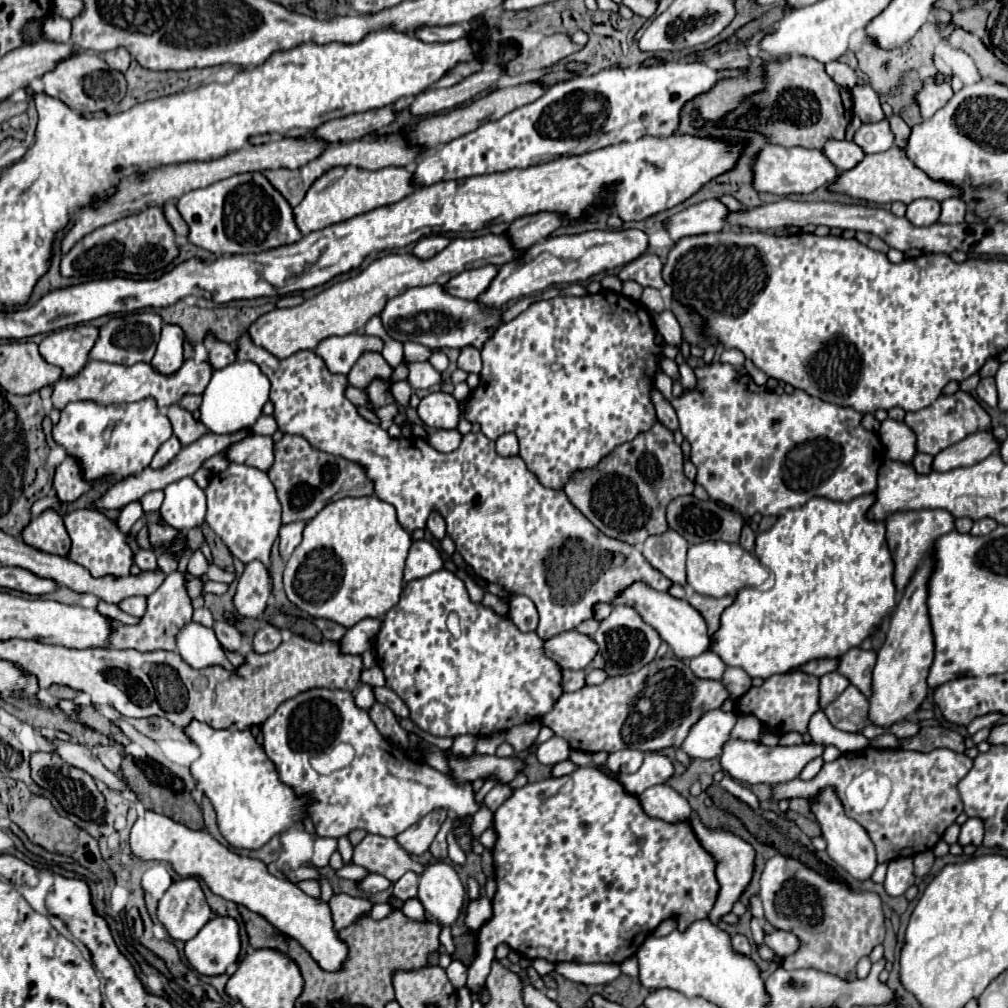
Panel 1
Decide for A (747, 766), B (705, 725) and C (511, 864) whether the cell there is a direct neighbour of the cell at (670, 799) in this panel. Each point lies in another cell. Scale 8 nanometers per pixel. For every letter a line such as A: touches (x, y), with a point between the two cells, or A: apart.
A: apart
B: apart
C: touches (657, 817)

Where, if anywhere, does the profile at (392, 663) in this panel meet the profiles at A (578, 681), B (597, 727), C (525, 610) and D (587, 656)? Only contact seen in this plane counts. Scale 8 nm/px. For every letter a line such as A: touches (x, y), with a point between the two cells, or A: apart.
A: touches (562, 681)
B: touches (553, 707)
C: touches (517, 626)
D: touches (551, 657)

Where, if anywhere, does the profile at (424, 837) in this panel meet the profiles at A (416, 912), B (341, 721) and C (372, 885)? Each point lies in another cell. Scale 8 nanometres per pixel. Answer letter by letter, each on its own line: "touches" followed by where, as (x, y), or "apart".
A: apart
B: touches (421, 818)
C: apart

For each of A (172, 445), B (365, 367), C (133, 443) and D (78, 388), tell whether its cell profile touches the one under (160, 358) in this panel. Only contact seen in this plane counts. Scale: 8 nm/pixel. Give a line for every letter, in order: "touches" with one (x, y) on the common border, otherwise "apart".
A: apart
B: apart
C: apart
D: touches (162, 372)

